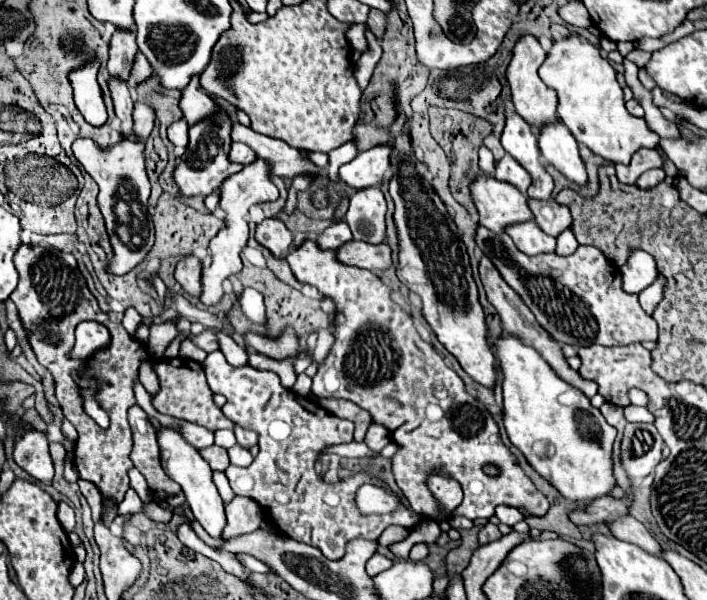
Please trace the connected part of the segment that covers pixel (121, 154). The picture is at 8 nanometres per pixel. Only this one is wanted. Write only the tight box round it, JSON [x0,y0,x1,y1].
[73,102,155,274]

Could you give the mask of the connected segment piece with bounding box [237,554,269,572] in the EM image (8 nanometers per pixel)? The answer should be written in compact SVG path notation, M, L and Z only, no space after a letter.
M237 554L237 558L241 560L241 564L245 564L245 570L249 570L249 572L269 572L269 566L265 568L265 564L257 562L255 558L251 558L247 554Z

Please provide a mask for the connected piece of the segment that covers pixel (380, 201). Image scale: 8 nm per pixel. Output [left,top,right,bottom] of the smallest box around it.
[345,188,387,244]

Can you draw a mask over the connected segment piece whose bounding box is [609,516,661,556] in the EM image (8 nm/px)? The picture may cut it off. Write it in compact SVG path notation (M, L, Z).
M625 516L615 520L613 524L609 524L609 530L613 532L615 538L623 540L623 542L631 542L641 546L643 550L647 550L653 556L661 556L661 544L647 532L647 528L635 520L633 516Z

